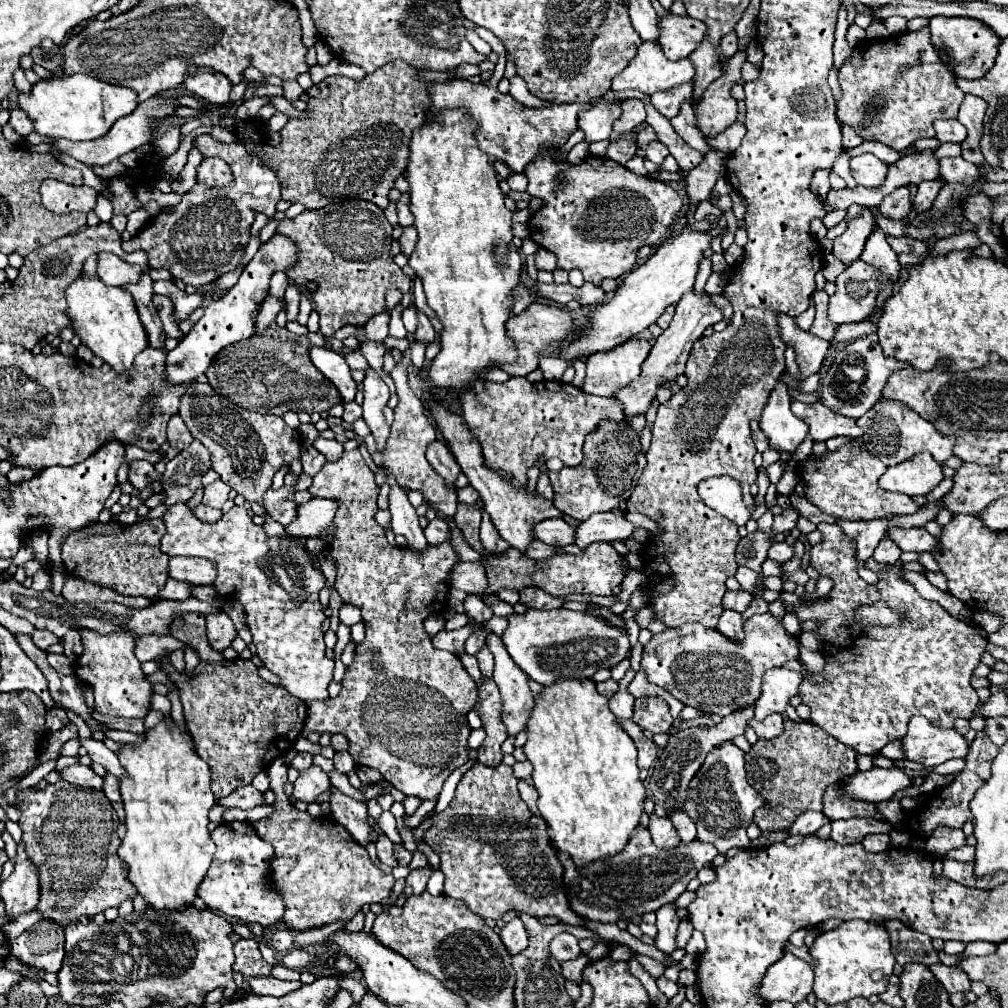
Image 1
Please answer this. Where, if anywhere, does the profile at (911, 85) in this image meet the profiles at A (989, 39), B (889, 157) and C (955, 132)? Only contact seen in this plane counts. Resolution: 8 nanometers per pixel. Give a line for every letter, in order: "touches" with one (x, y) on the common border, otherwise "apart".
A: touches (930, 42)
B: touches (881, 143)
C: touches (937, 119)

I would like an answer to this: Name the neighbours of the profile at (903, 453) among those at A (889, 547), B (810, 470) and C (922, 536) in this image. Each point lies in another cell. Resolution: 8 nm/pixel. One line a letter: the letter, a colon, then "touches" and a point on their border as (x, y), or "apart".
A: apart
B: touches (875, 456)
C: apart

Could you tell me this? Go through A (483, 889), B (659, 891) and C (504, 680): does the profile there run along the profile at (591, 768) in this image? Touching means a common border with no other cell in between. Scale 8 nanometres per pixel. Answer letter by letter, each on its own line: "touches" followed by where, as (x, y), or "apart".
A: touches (548, 830)
B: touches (596, 860)
C: touches (530, 714)

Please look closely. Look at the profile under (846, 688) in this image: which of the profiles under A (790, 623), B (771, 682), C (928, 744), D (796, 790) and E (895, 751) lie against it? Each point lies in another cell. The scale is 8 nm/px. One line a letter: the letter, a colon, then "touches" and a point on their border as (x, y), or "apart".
A: touches (795, 613)
B: touches (801, 685)
C: touches (926, 719)
D: touches (833, 736)
E: touches (889, 743)

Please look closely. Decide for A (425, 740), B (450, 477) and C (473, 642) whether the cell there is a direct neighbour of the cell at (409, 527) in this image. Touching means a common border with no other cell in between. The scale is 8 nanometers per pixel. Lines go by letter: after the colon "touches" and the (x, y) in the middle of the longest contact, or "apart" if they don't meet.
A: touches (415, 551)
B: apart
C: apart

